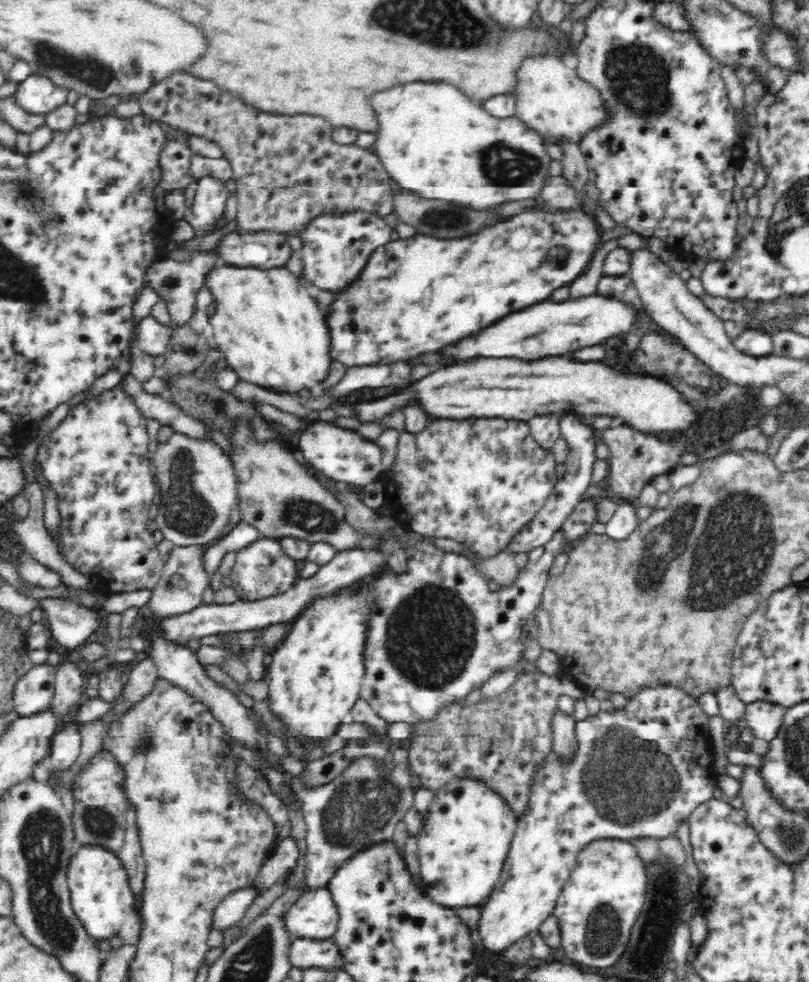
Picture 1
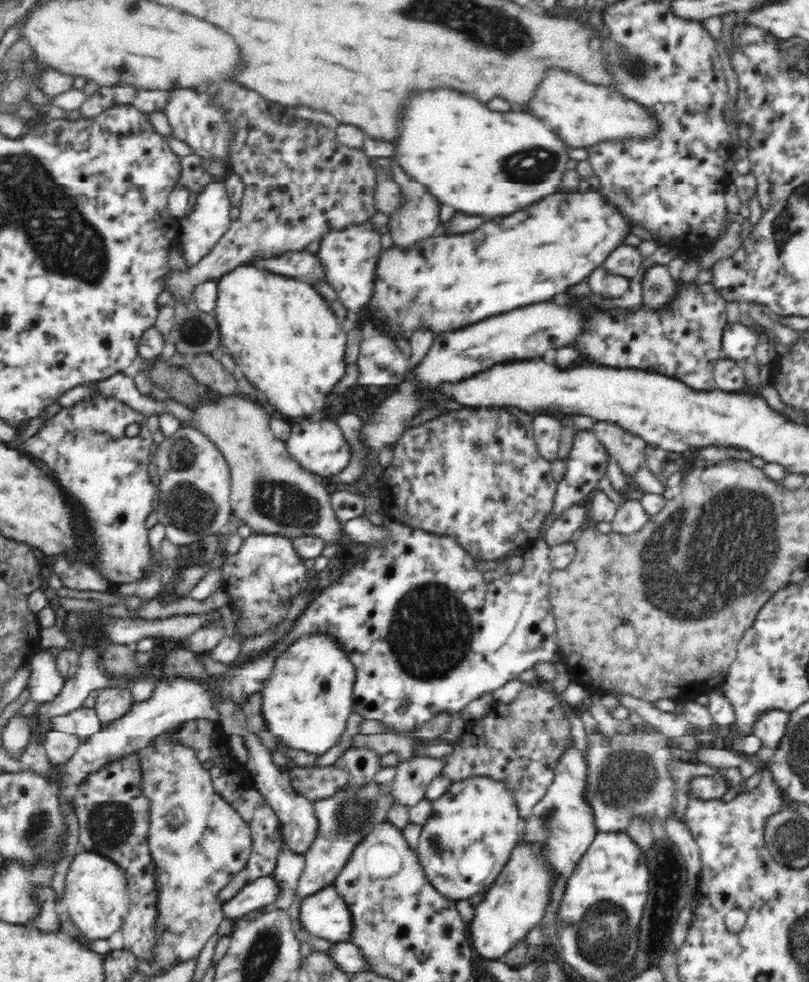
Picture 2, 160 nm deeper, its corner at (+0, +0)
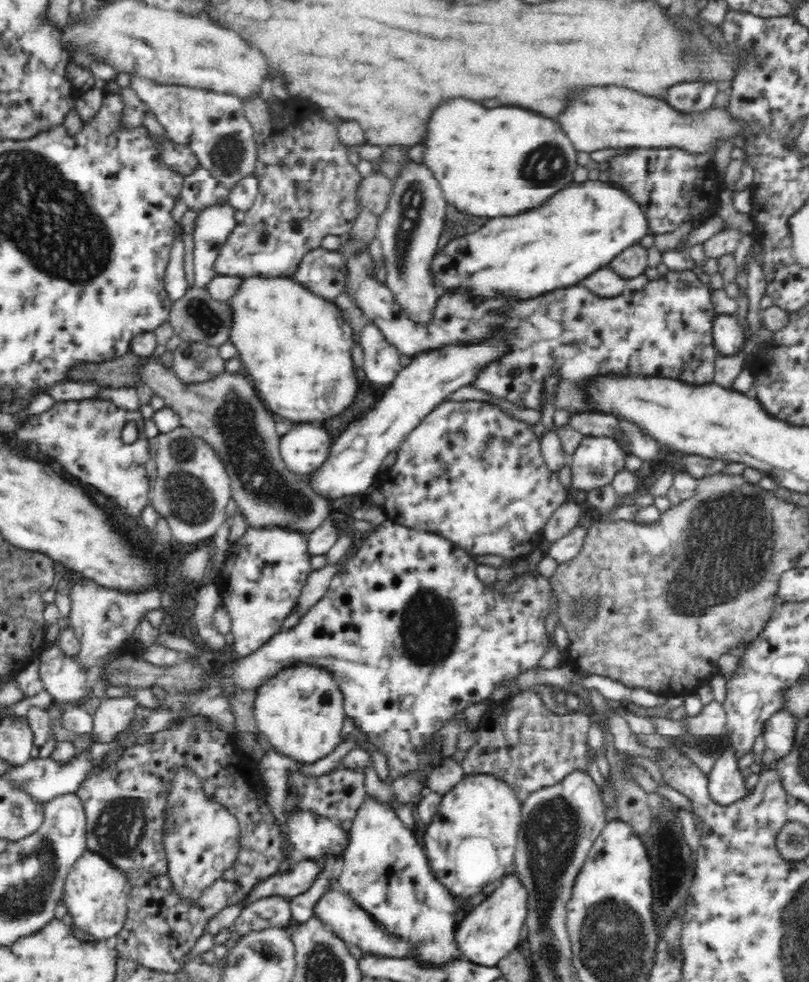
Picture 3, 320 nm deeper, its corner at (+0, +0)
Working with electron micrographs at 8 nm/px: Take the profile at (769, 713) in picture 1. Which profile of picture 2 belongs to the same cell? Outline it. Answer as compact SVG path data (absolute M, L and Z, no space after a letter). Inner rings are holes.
M778 709L761 712L752 723L751 734L760 738L766 747L775 749L784 736L789 713Z

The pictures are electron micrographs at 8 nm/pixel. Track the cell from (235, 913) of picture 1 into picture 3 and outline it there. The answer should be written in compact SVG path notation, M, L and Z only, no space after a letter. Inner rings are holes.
M300 859L290 871L274 874L258 882L242 900L242 906L250 906L264 898L282 897L290 902L292 898L310 888L319 867L316 860Z

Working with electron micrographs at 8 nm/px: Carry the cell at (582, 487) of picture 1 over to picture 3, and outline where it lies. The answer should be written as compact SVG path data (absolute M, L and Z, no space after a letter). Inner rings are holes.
M584 436L569 457L572 482L567 492L588 492L611 484L618 470L625 468L626 456L611 438Z

